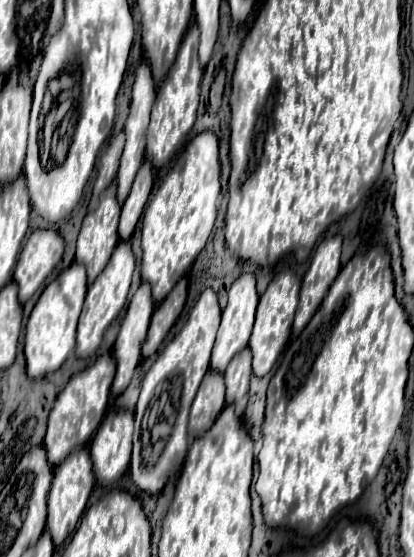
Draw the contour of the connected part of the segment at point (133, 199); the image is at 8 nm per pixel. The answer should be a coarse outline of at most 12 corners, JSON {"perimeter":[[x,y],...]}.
{"perimeter":[[145,159],[119,221],[121,241],[129,241],[153,189]]}

